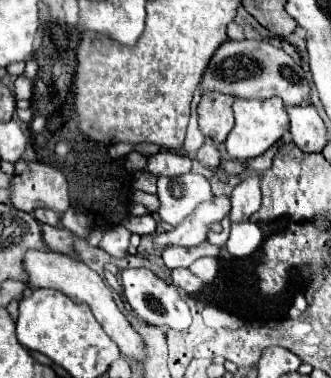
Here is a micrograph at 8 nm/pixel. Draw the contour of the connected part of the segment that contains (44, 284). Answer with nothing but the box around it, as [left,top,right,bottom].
[24,250,144,360]

